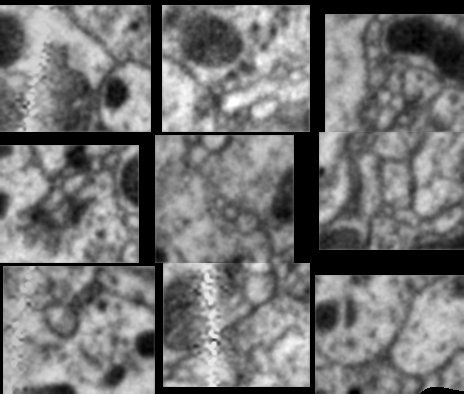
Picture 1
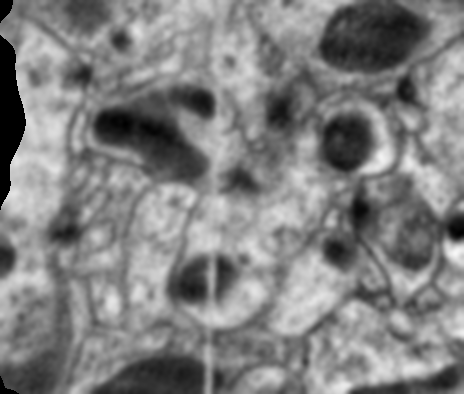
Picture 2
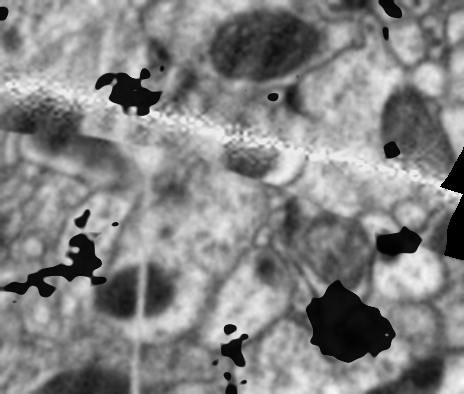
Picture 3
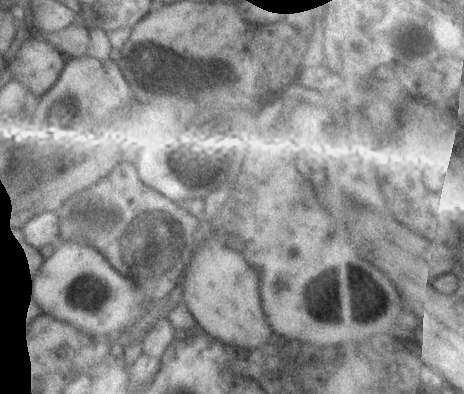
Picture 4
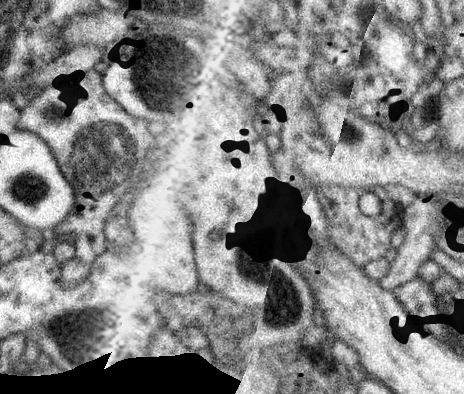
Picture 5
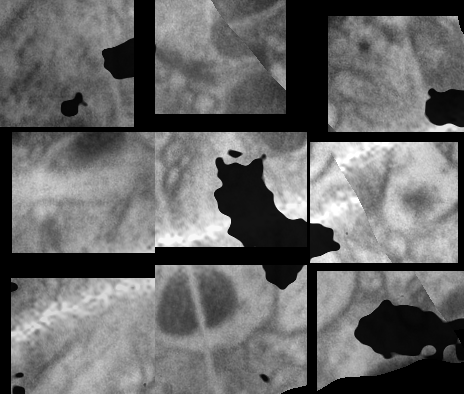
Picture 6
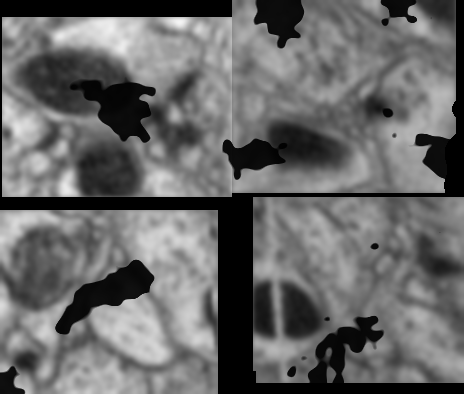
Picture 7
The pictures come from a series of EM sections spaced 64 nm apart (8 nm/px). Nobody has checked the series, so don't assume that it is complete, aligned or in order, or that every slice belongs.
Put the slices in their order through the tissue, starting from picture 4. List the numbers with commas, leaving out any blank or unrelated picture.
4, 5, 6, 7, 3, 2, 1

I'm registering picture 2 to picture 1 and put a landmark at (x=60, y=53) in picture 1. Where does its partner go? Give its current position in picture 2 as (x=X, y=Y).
(x=406, y=184)

